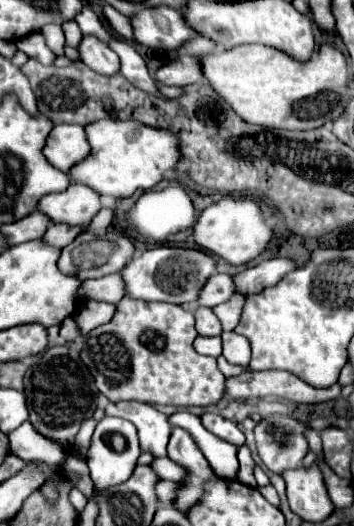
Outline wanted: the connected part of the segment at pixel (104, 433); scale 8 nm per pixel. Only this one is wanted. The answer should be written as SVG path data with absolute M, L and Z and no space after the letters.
M103 417L93 433L89 453L87 453L87 465L89 465L95 493L101 493L113 485L121 485L121 481L127 481L137 465L139 453L141 451L139 451L139 441L137 441L137 429L125 419Z

